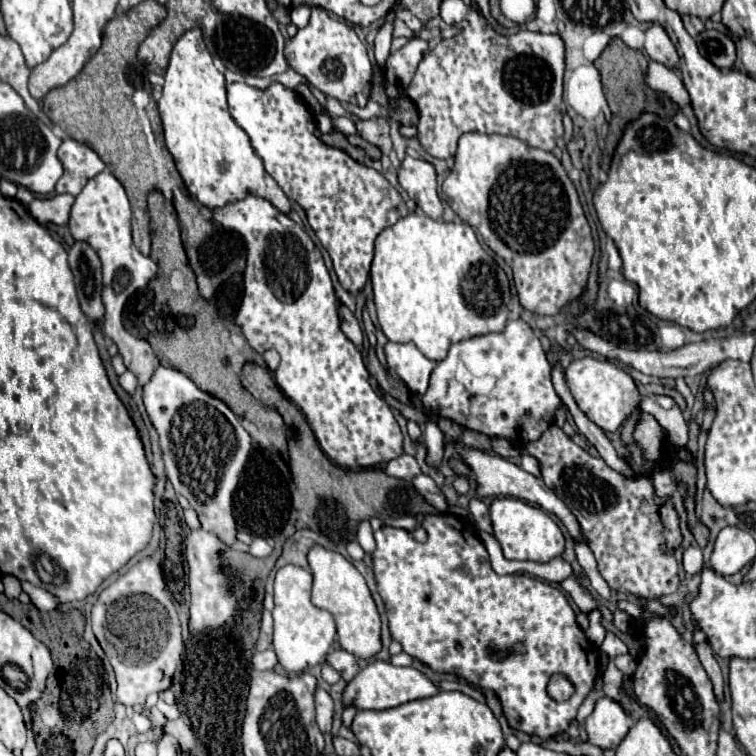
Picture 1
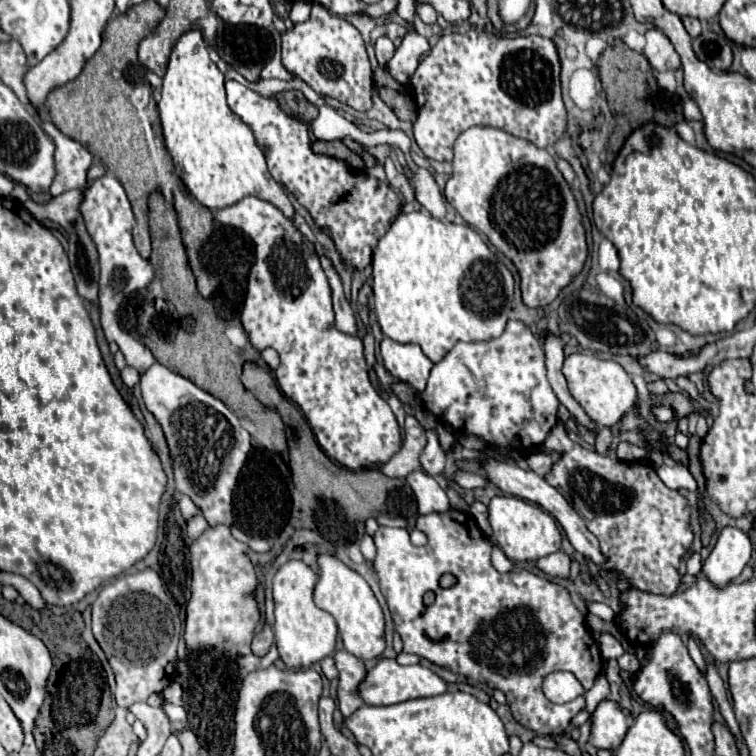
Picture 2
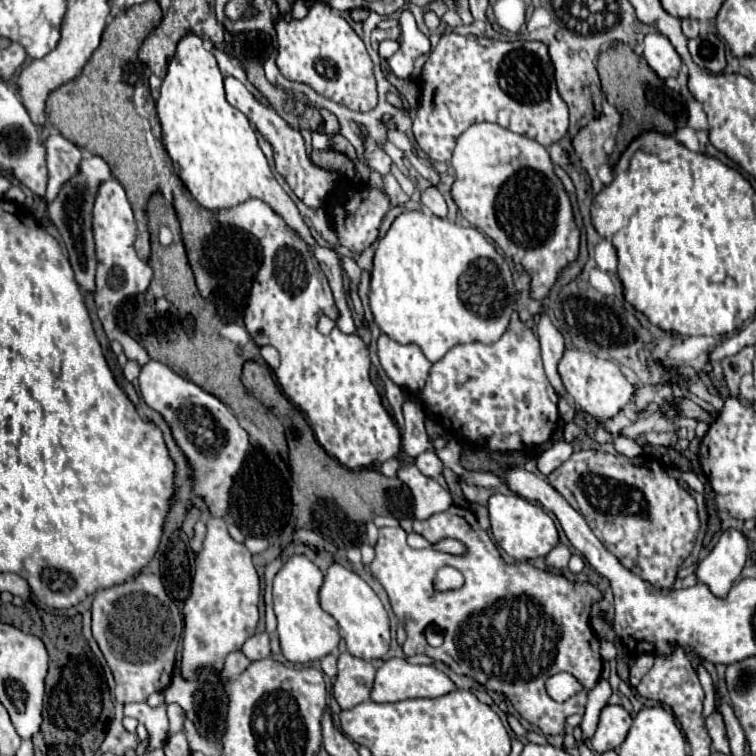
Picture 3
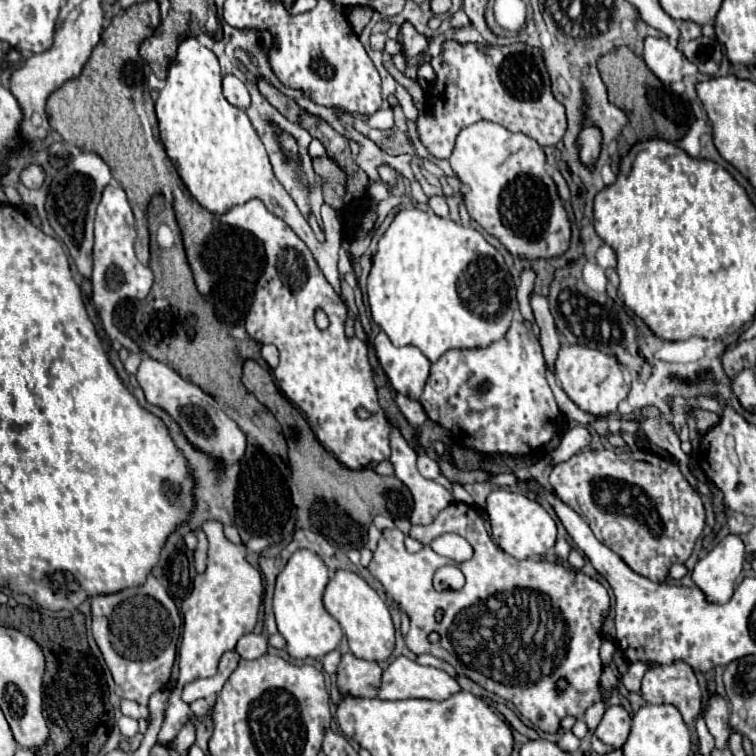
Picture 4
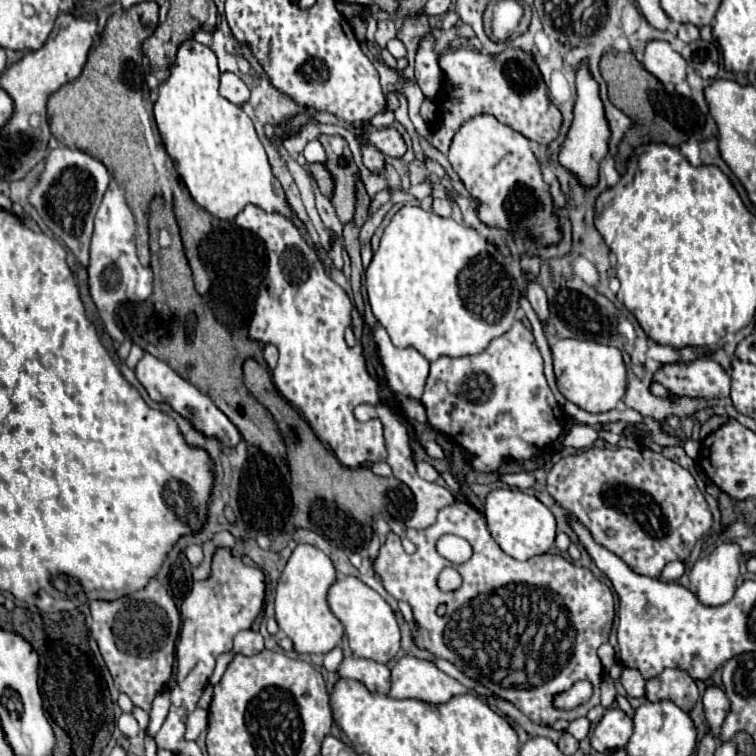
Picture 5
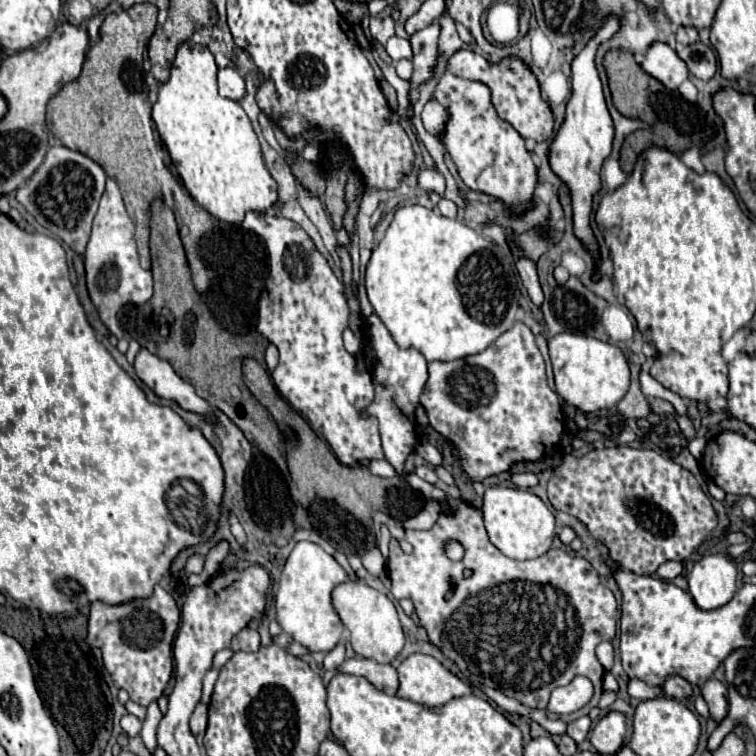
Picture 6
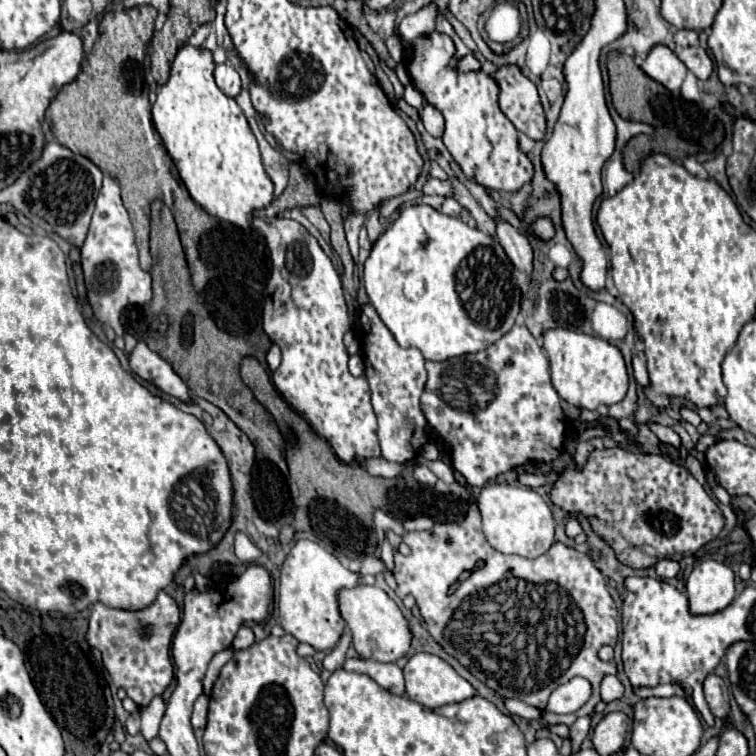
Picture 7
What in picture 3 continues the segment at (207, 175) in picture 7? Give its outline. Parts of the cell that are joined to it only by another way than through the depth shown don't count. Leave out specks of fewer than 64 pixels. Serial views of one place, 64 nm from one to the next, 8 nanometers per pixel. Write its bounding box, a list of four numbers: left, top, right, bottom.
[156,34,356,334]

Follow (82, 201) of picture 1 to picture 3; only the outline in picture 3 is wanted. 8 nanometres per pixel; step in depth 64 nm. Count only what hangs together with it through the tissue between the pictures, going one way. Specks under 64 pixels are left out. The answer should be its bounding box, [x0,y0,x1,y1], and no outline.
[92,176,152,366]

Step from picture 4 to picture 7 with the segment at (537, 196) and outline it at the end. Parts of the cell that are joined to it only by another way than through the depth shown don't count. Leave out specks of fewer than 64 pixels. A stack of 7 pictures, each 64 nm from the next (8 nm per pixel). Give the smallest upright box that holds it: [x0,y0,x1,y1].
[400,4,534,194]

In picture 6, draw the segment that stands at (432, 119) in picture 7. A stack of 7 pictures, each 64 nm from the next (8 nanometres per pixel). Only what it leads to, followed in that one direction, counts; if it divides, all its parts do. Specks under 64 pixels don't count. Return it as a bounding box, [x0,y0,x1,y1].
[422,98,446,136]

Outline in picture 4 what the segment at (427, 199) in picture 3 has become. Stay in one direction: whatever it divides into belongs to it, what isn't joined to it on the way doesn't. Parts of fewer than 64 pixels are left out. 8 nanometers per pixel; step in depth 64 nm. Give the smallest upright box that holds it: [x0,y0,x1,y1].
[428,196,448,218]

